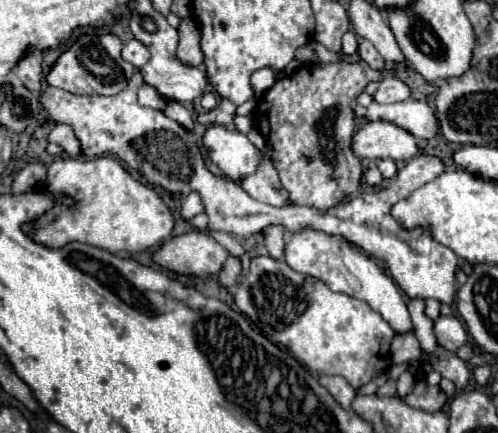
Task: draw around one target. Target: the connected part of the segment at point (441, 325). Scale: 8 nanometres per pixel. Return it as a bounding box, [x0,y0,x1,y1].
[435,317,468,351]

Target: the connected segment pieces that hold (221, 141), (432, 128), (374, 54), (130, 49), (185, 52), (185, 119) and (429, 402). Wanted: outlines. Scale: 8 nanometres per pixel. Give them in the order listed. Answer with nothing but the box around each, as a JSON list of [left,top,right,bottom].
[[203,125,259,181],[367,99,437,139],[359,41,385,69],[123,39,151,67],[177,17,203,67],[165,101,193,129],[403,379,447,411]]

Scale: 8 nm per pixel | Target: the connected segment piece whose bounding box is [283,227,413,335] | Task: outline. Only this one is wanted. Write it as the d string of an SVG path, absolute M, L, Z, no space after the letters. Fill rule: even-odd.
M305 227L297 233L289 233L283 259L287 265L291 265L291 269L311 275L315 279L327 281L327 285L333 291L341 291L355 299L365 301L373 311L377 311L393 327L395 333L403 335L403 333L413 331L411 317L409 317L409 311L399 287L379 269L373 257L369 257L367 253L361 253L343 235L329 235L323 231L315 231L313 227Z

